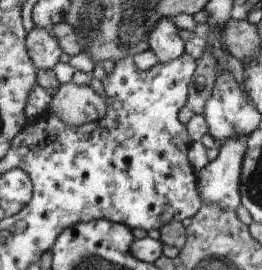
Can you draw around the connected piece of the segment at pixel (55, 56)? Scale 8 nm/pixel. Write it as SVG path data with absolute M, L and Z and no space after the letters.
M32 27L27 33L26 49L36 71L50 71L65 59L58 39L50 28Z

